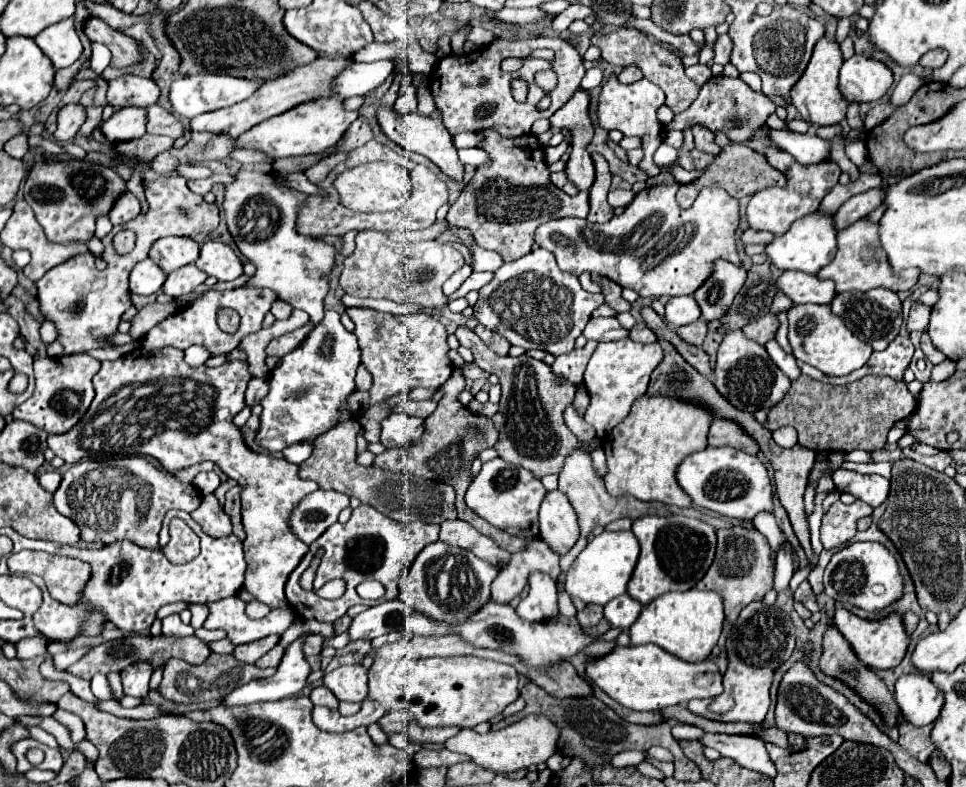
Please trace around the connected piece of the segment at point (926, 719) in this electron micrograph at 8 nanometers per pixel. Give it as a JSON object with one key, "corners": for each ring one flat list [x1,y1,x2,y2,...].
{"corners":[[924,674,900,676,894,698,900,706,902,718,912,726,932,724,944,704,942,692,932,684,930,676]]}

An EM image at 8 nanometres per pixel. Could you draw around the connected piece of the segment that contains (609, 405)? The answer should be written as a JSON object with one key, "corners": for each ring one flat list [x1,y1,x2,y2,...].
{"corners":[[618,340,596,346,584,372,584,386,590,394,590,406,584,414,584,420,594,426,598,438,606,438,612,432,612,428,628,416,634,400,644,396,650,374,658,366,660,358,662,348,658,342,638,344,632,340]]}

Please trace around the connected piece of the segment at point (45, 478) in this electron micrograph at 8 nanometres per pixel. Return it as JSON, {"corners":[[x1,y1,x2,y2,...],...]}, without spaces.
{"corners":[[42,472,42,474,38,474,38,482,46,492,54,492,60,486,60,480,62,480,62,476,58,472]]}

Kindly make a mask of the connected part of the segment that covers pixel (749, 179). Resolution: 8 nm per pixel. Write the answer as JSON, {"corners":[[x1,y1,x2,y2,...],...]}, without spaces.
{"corners":[[730,142,726,148,720,150,720,154,714,156,714,160,704,168,704,172,702,172,702,176,698,180,688,182,688,184,680,184,678,194,676,194,678,204,682,208,688,208,696,200,700,188,716,186,718,180,714,176,726,176,726,192,730,196,738,198,738,200,744,198,744,196,752,196,752,194,756,194,756,192,760,192,764,188,770,188,770,186,784,186,784,184,788,184,788,178,784,176,784,172,772,168,768,164,768,160,760,152,756,152,756,150,752,150,752,148,744,146,744,144,738,144,738,142]]}

